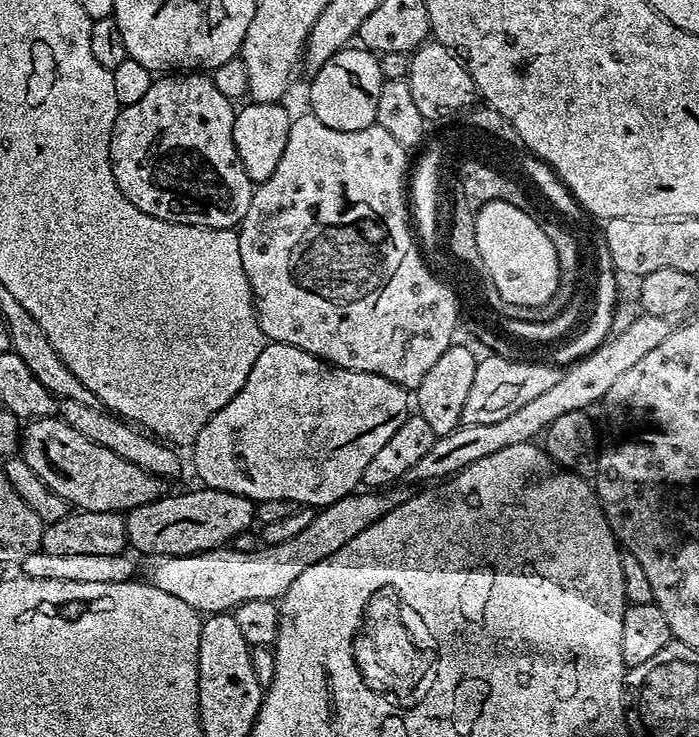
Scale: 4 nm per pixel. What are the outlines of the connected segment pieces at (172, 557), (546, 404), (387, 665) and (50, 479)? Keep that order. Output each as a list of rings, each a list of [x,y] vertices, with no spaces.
[[[389,486],[383,490],[357,490],[349,496],[338,498],[333,504],[323,505],[313,515],[310,526],[306,526],[306,530],[301,530],[295,538],[260,546],[257,552],[239,552],[232,548],[236,546],[225,546],[209,548],[192,556],[169,554],[159,557],[152,568],[150,582],[158,590],[166,590],[166,594],[182,598],[186,606],[201,614],[231,613],[240,603],[254,599],[279,601],[290,582],[294,582],[294,578],[298,578],[298,574],[302,574],[306,566],[314,566],[314,562],[330,558],[335,552],[342,550],[346,542],[362,534],[362,530],[381,520],[399,504],[408,501],[409,489],[400,487],[404,486]]]
[[[640,314],[637,320],[632,320],[625,326],[624,332],[617,331],[589,356],[569,363],[569,368],[565,367],[561,371],[560,380],[554,386],[550,386],[550,390],[538,394],[538,398],[530,398],[530,402],[514,410],[514,414],[501,418],[498,422],[461,423],[460,427],[450,434],[437,436],[434,446],[426,450],[425,456],[419,462],[414,462],[414,466],[410,466],[407,479],[440,482],[445,478],[451,478],[466,466],[478,462],[478,458],[498,454],[498,450],[506,450],[506,446],[518,446],[535,441],[535,436],[544,434],[554,422],[554,418],[562,418],[562,414],[588,410],[591,404],[599,405],[610,386],[614,386],[614,382],[618,382],[618,378],[622,378],[622,374],[626,374],[626,370],[630,370],[634,362],[646,358],[646,354],[650,354],[654,346],[666,342],[673,327],[673,321],[669,317]]]
[[[378,588],[369,595],[356,639],[352,641],[352,657],[365,685],[379,690],[385,697],[408,702],[417,695],[422,681],[429,675],[430,664],[424,661],[423,650],[412,641],[400,608],[402,601],[392,588]]]
[[[38,416],[23,425],[22,455],[26,466],[30,466],[30,470],[34,470],[34,474],[38,474],[38,478],[42,478],[42,482],[46,482],[73,509],[81,512],[127,514],[132,508],[143,504],[153,504],[155,500],[161,499],[166,492],[165,481],[161,477],[156,476],[153,472],[142,470],[142,466],[119,457],[118,454],[114,454],[113,450],[108,450],[98,442],[91,441],[90,438],[83,437],[77,430],[72,429],[64,419],[56,416]]]

